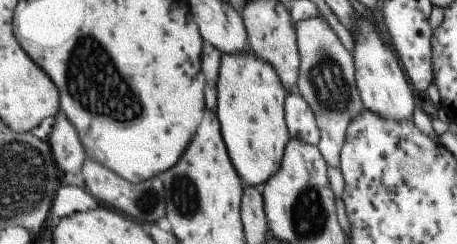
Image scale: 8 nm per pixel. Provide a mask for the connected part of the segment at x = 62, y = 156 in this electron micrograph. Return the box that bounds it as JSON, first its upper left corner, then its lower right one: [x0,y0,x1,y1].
[49,112,88,174]

